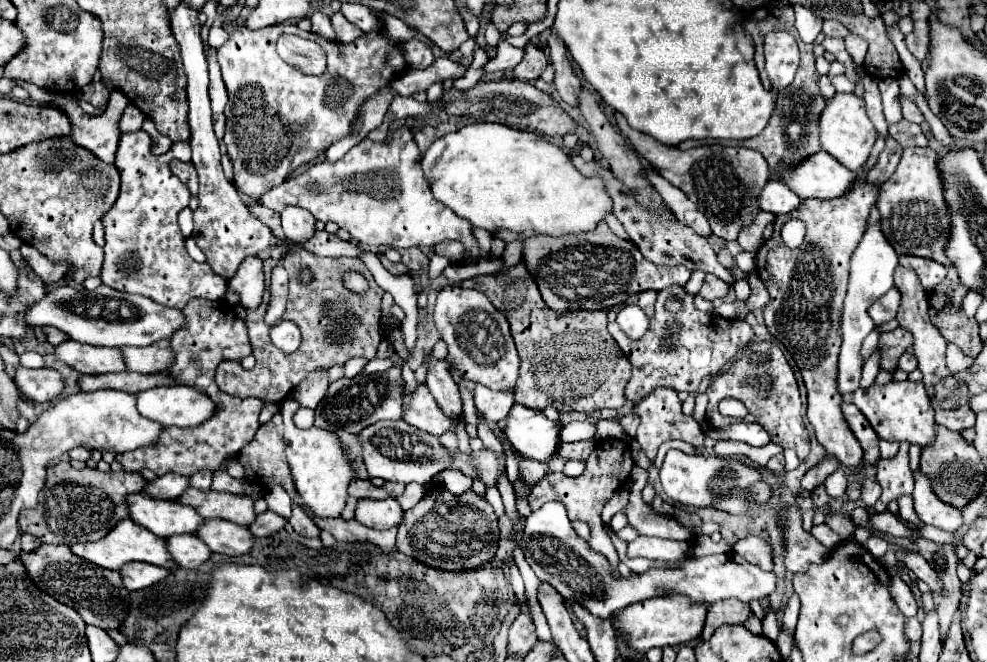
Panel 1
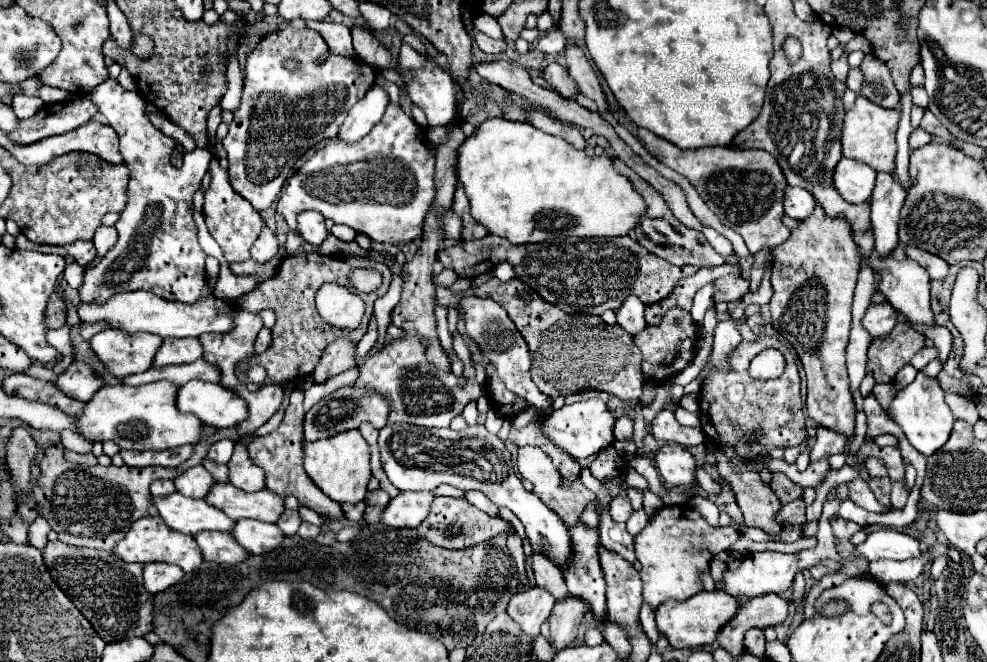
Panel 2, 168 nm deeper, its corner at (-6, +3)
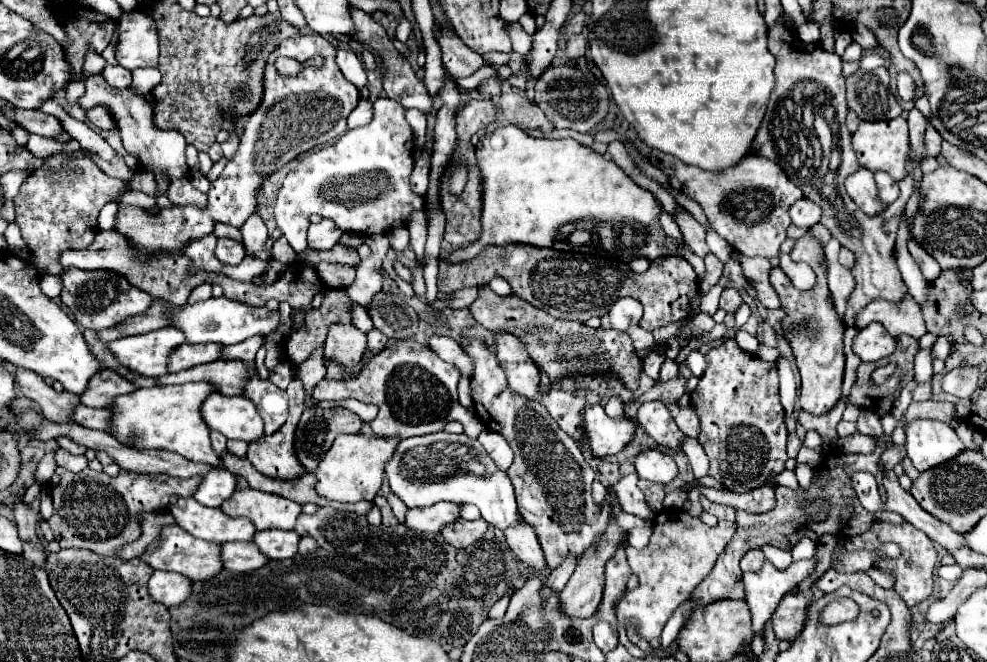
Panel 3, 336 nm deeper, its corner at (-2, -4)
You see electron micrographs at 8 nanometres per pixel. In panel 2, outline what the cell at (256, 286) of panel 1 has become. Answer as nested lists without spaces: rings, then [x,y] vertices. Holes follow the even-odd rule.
[[[264,228],[262,234],[258,236],[258,240],[254,242],[250,254],[252,254],[252,258],[254,258],[258,264],[264,264],[264,262],[268,262],[270,258],[274,258],[276,252],[278,252],[278,240],[276,240],[276,236],[274,236],[268,228]]]

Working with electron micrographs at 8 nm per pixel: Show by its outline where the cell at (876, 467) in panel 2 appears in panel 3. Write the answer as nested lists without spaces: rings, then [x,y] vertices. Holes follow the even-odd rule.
[[[894,443],[890,449],[886,449],[886,451],[882,453],[882,457],[880,457],[880,467],[882,467],[884,471],[888,471],[888,469],[892,469],[896,463],[900,463],[904,457],[906,457],[906,449],[904,449],[904,447],[898,447],[898,445]]]

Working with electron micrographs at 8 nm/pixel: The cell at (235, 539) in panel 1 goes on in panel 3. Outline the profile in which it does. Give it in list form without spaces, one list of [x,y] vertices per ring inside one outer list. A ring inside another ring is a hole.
[[[268,529],[258,531],[254,535],[254,543],[268,559],[290,559],[298,551],[300,535],[296,531],[282,531],[282,529]]]

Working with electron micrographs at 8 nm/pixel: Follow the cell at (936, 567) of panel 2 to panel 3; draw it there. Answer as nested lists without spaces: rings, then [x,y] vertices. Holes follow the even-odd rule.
[[[954,564],[954,565],[943,565],[938,569],[938,575],[940,578],[950,580],[950,581],[955,581],[958,580],[959,577],[962,575],[962,569],[960,568],[959,565]]]

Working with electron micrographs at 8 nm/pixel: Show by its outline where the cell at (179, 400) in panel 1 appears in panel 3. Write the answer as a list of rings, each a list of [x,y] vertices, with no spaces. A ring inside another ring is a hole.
[[[210,395],[202,405],[202,417],[210,429],[220,431],[228,439],[252,443],[264,437],[264,421],[248,397]]]

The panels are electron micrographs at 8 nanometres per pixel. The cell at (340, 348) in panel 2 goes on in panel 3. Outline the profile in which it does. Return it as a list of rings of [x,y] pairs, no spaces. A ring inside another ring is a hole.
[[[352,323],[330,325],[324,343],[324,357],[328,361],[336,361],[346,371],[350,371],[362,359],[364,351],[366,351],[366,335],[358,331]]]

